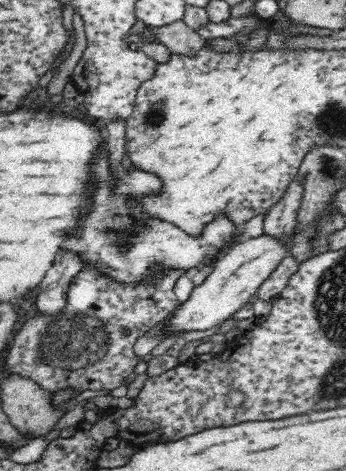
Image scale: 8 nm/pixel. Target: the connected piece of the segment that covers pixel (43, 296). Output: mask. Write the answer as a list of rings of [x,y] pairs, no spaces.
[[[63,253],[57,257],[53,269],[45,275],[39,285],[35,311],[41,315],[57,315],[65,307],[65,297],[71,279],[81,271],[81,261],[73,253]]]

